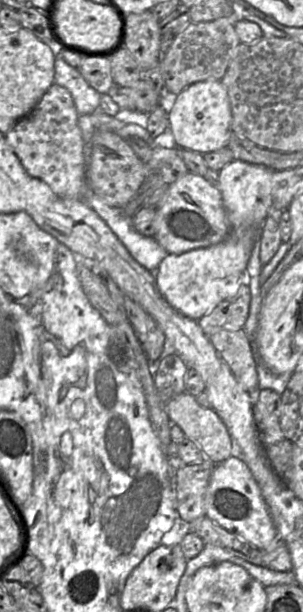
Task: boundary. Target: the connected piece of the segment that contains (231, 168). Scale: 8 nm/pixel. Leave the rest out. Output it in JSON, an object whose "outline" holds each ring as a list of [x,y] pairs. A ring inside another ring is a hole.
{"outline":[[[233,159],[219,171],[219,191],[227,210],[230,232],[220,243],[187,251],[182,254],[167,254],[155,271],[157,287],[166,301],[184,316],[198,321],[220,302],[233,297],[247,269],[253,246],[253,235],[260,229],[272,208],[272,177],[277,171],[267,167]]]}

